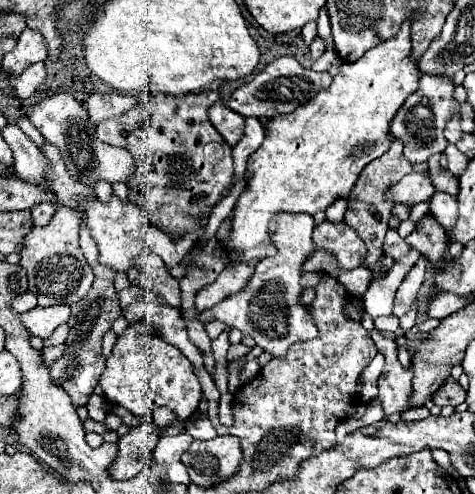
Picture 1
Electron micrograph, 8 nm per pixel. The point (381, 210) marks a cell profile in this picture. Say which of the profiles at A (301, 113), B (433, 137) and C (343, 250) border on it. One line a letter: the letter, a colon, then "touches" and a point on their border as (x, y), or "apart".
A: touches (367, 164)
B: touches (402, 149)
C: touches (359, 237)

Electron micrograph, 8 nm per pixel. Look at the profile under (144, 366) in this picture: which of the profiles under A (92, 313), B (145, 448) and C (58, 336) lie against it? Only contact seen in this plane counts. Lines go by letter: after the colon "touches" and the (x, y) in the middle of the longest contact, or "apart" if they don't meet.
A: touches (102, 371)
B: touches (169, 409)
C: apart

